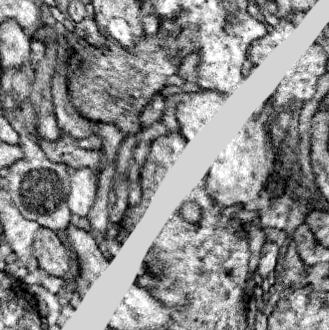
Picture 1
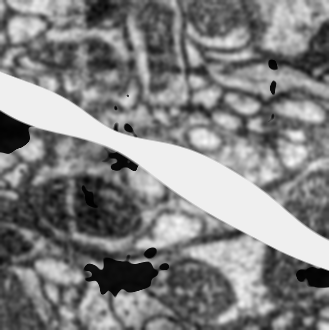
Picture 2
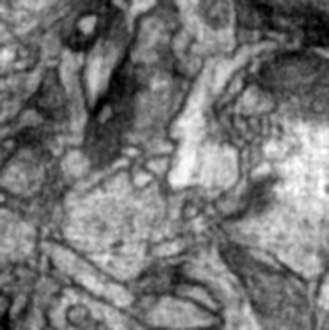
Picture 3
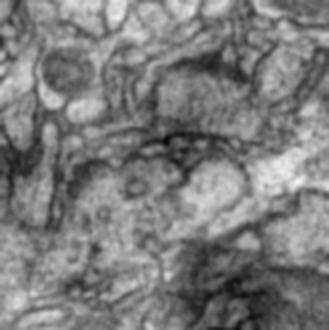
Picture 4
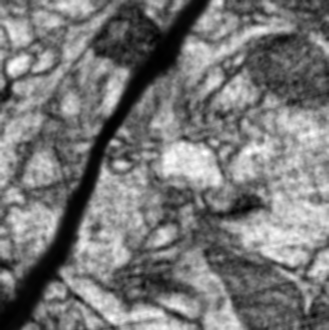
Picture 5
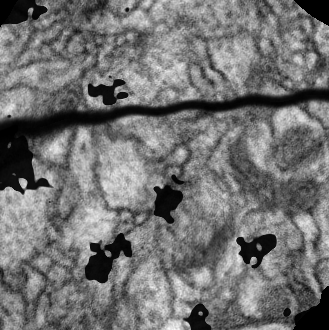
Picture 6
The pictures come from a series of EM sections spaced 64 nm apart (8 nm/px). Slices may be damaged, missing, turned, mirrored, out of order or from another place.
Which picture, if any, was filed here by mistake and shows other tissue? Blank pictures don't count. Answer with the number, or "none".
2

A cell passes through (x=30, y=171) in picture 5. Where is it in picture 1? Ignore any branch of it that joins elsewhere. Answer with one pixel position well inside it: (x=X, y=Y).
(x=53, y=257)

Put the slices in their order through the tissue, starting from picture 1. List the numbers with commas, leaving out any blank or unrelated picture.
1, 4, 6, 5, 3

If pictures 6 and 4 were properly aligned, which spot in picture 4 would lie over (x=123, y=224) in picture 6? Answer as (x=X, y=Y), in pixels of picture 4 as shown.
(x=249, y=152)

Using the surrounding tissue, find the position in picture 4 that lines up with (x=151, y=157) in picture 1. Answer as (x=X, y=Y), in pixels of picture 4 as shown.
(x=148, y=159)

